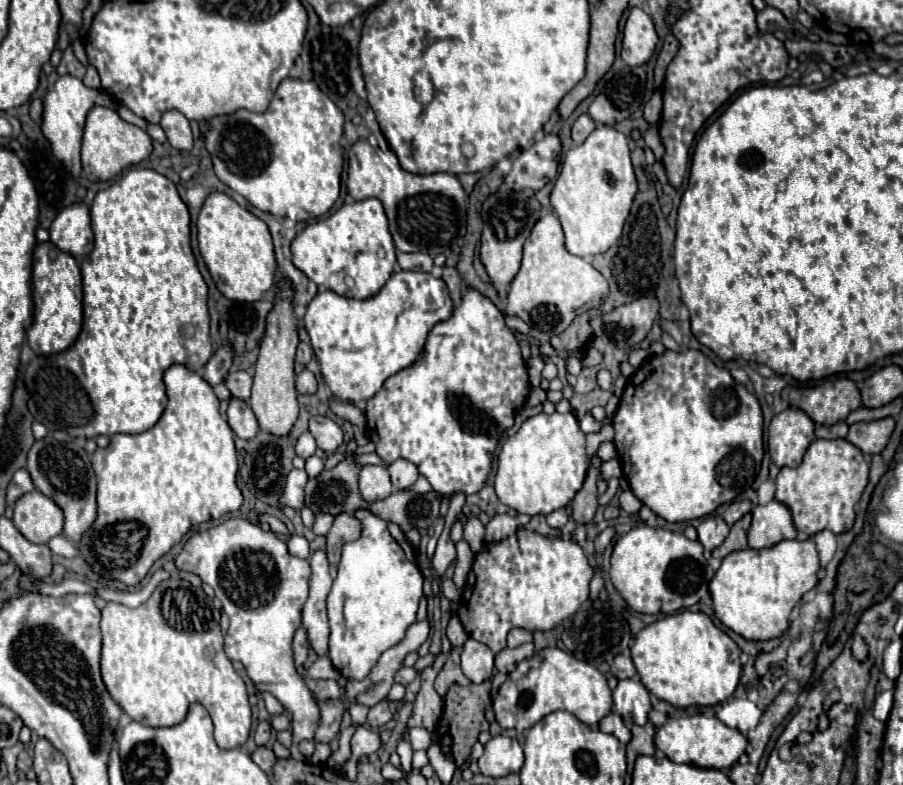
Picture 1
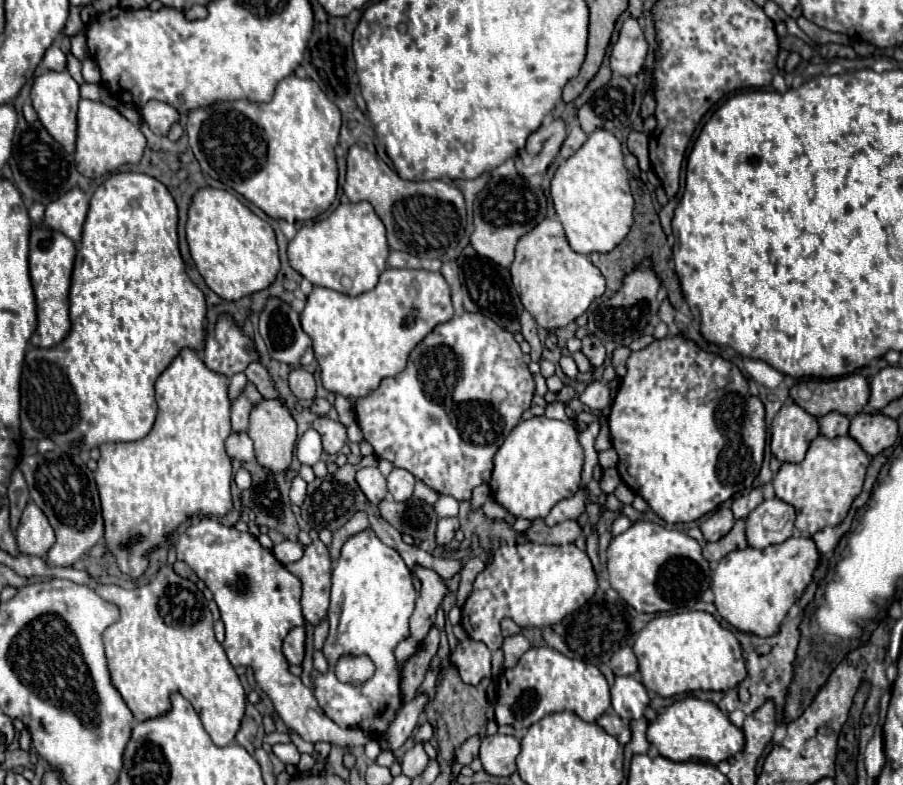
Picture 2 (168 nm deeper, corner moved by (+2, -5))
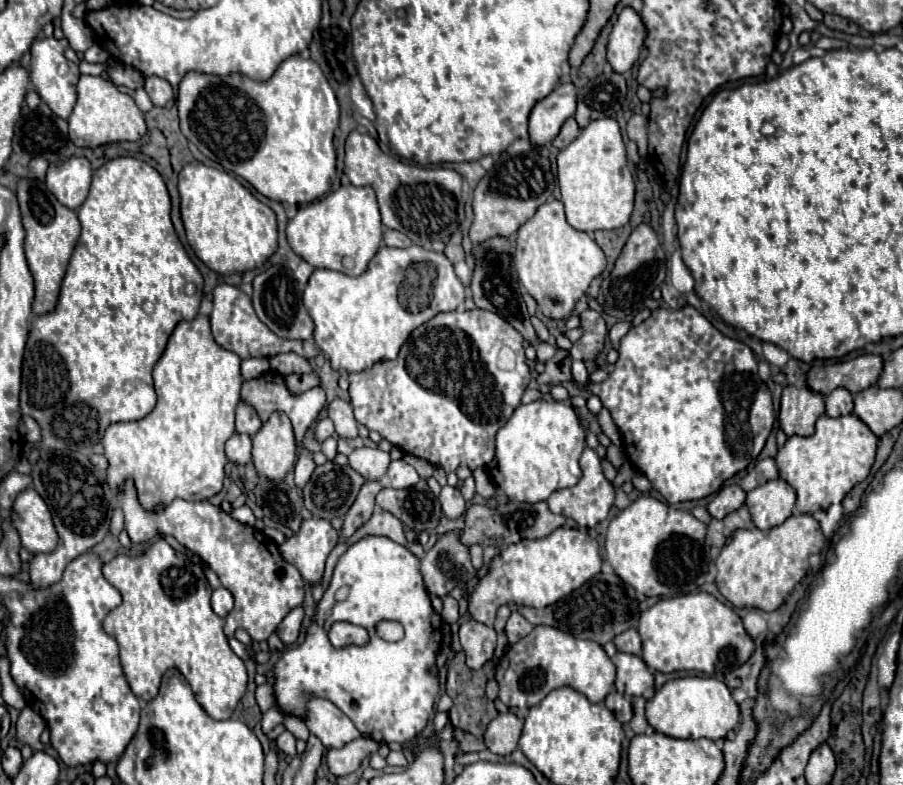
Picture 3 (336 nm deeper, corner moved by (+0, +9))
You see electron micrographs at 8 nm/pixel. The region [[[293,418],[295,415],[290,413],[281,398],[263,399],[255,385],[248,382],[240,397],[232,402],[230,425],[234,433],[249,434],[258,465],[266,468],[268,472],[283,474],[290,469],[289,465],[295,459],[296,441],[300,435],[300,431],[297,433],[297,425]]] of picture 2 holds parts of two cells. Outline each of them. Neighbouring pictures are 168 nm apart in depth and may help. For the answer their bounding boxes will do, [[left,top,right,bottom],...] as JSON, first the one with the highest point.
[[230,382,263,433],[246,398,300,473]]

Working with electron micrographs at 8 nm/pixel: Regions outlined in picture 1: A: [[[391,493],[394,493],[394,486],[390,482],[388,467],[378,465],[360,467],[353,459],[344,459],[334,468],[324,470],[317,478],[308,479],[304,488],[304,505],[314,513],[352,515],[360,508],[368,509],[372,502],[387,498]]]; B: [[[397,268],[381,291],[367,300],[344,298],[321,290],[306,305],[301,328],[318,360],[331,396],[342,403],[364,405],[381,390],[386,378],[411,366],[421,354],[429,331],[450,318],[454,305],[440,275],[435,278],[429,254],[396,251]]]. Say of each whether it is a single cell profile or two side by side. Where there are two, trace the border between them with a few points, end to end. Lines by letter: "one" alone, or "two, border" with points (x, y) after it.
A: two, border (360, 467), (357, 475), (358, 492), (369, 504)
B: two, border (399, 269), (417, 271), (434, 272)

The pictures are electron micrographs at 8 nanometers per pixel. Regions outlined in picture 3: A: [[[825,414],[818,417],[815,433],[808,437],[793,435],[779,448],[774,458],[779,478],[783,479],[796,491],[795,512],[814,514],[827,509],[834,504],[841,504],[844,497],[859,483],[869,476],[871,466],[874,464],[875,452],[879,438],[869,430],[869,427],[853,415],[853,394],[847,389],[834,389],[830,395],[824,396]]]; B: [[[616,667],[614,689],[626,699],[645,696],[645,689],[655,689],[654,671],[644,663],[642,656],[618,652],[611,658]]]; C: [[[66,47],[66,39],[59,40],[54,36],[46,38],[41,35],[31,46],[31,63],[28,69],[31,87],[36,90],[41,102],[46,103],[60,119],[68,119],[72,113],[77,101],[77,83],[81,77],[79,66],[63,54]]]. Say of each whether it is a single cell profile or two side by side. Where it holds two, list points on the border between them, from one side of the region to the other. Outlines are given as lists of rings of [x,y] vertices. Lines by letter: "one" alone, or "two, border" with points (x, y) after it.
A: two, border (851, 413), (835, 417), (825, 414)
B: one
C: one

